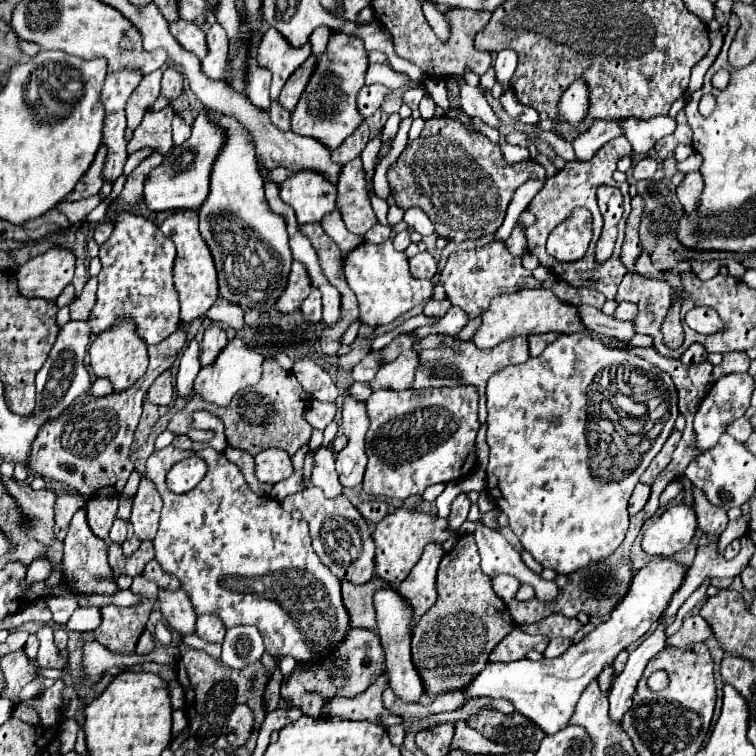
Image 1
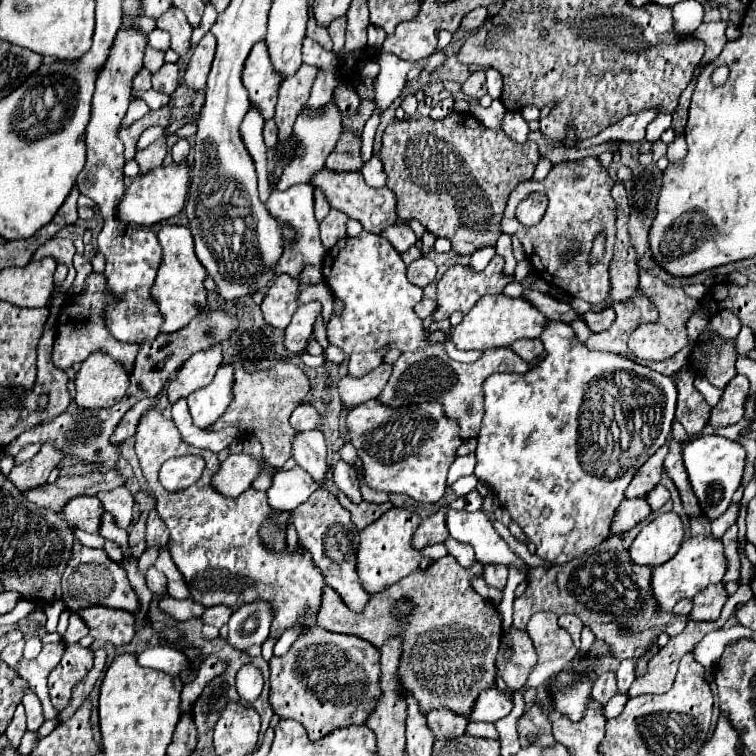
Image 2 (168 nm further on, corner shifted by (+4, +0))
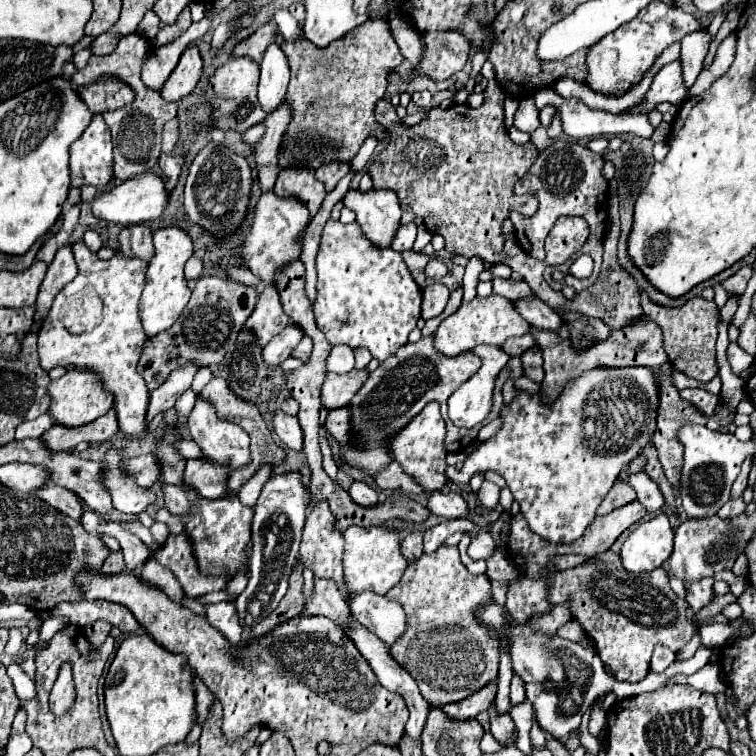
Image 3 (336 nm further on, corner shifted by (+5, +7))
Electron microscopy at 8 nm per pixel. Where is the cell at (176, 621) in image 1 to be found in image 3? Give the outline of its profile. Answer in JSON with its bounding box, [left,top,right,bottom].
[99,522,151,572]

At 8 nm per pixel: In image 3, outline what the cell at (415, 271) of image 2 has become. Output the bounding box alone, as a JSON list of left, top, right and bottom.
[425,258,447,280]

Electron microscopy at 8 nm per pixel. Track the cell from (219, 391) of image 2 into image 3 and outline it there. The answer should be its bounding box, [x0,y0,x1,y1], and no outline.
[189,366,249,470]

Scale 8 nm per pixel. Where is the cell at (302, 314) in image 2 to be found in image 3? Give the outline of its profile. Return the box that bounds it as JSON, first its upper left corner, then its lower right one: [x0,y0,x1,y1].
[263,324,303,366]

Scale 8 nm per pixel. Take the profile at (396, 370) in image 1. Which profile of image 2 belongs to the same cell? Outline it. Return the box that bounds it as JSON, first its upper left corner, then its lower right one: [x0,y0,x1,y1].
[338,363,392,409]

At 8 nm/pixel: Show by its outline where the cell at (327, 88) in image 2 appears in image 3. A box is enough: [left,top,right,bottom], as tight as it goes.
[241,190,311,284]

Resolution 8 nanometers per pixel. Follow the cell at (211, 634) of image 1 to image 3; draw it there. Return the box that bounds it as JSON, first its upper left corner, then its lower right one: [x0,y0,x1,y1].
[225,572,247,598]

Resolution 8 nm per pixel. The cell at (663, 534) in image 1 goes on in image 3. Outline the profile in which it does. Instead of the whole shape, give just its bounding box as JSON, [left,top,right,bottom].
[621,512,673,574]

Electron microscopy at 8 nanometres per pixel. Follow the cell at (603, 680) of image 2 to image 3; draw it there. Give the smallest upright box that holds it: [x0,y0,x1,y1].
[589,696,605,736]

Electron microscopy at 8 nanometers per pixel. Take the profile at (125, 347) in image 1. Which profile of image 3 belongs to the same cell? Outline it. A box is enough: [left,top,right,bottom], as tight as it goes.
[49,368,113,426]

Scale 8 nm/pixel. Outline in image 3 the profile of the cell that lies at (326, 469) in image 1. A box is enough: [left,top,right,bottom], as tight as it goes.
[273,410,303,452]

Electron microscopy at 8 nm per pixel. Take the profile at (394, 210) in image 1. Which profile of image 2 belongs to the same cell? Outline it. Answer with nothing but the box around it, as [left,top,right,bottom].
[362,155,386,187]

